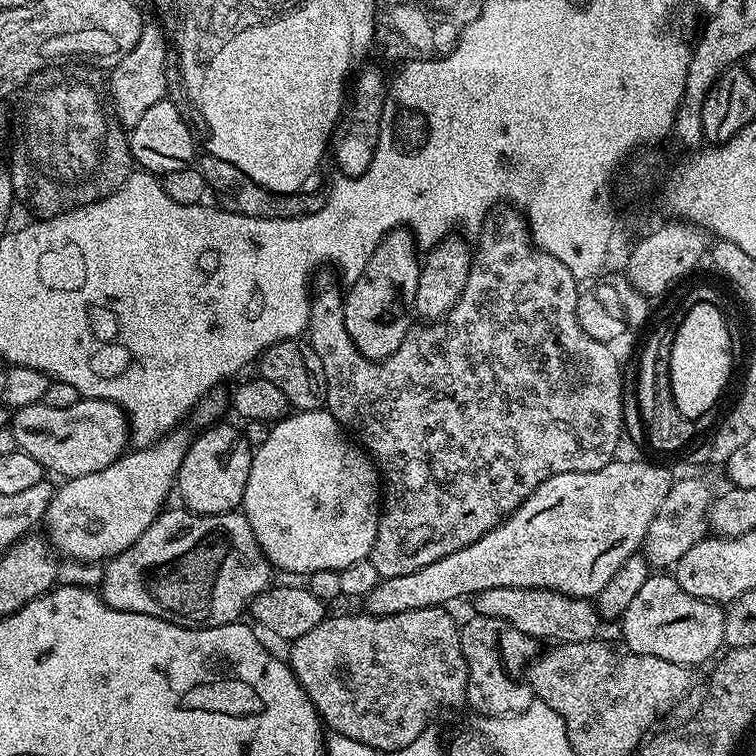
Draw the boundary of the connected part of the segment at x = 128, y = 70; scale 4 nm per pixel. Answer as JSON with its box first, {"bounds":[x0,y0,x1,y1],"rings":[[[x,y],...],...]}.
{"bounds":[111,22,170,130],"rings":[[[152,22],[145,23],[142,34],[138,34],[138,42],[134,42],[134,50],[130,50],[130,54],[126,54],[126,58],[122,58],[122,62],[118,62],[118,66],[111,69],[112,76],[112,104],[116,107],[115,119],[119,121],[125,129],[131,130],[142,114],[150,108],[154,103],[165,99],[168,88],[168,48],[170,52],[170,40],[164,37],[164,32],[158,25]]]}

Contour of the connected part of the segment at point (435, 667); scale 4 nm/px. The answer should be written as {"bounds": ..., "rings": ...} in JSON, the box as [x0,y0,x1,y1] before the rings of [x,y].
{"bounds":[286,607,468,754],"rings":[[[447,607],[423,608],[422,610],[410,610],[397,616],[374,616],[363,614],[364,616],[332,616],[329,615],[314,630],[307,634],[302,634],[302,638],[291,641],[292,648],[286,655],[286,663],[291,668],[293,674],[298,678],[302,690],[310,698],[310,702],[315,706],[316,713],[320,715],[323,727],[331,730],[337,736],[354,738],[354,742],[362,742],[362,746],[370,746],[374,750],[382,750],[386,754],[391,754],[394,750],[402,750],[410,746],[424,732],[429,731],[433,726],[432,719],[439,712],[448,712],[451,708],[464,708],[468,699],[468,667],[466,658],[462,654],[460,645],[460,630],[458,620],[448,613]]]}

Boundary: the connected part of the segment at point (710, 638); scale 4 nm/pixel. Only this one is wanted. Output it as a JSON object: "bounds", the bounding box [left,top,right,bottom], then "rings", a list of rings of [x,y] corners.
{"bounds":[623,574,725,666],"rings":[[[672,574],[649,575],[646,586],[642,586],[634,602],[626,606],[623,624],[623,643],[631,652],[666,658],[666,662],[689,666],[704,663],[707,665],[725,647],[724,608],[713,604],[711,600],[686,594],[686,590],[678,586],[675,575]]]}

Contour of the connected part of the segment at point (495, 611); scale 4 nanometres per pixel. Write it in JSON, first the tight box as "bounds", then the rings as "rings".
{"bounds":[474,588,602,644],"rings":[[[495,588],[477,592],[474,603],[475,615],[504,620],[523,636],[537,641],[552,639],[552,642],[573,644],[595,640],[601,635],[602,617],[595,603],[583,596],[567,596],[545,588]]]}

